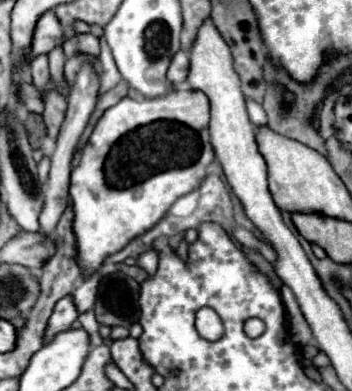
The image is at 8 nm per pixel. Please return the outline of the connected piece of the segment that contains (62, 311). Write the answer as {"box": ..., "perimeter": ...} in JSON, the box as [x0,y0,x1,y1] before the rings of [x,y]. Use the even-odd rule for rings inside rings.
{"box":[44,296,78,342],"perimeter":[[[64,296],[62,300],[56,302],[54,306],[54,312],[48,320],[48,326],[46,326],[46,332],[44,332],[44,340],[50,342],[58,332],[64,332],[64,330],[70,330],[72,328],[72,322],[78,318],[78,312],[74,310],[74,302],[70,296]]]}

